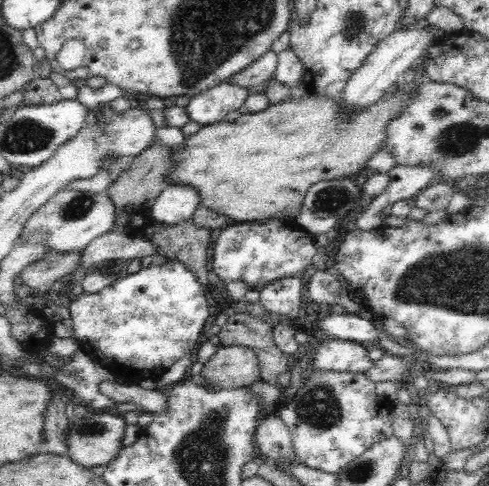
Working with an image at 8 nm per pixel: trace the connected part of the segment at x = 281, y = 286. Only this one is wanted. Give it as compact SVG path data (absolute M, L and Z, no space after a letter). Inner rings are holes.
M302 272L296 274L295 276L290 276L282 278L282 280L274 280L272 284L267 284L263 286L260 292L260 306L272 314L278 314L278 316L284 316L284 318L296 318L298 314L298 302L300 302L300 284L298 284L298 275Z

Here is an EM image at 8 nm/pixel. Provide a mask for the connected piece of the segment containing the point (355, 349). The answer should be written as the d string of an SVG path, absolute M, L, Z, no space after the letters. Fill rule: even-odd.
M328 338L312 354L312 370L363 373L373 363L366 357L368 347L358 342Z

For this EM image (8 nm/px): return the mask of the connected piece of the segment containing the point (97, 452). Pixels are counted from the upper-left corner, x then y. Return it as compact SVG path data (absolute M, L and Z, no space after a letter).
M90 411L82 418L76 417L66 428L66 456L86 469L91 470L92 467L100 465L106 466L106 462L110 463L110 460L114 460L118 450L123 448L123 446L120 446L120 440L124 437L125 427L125 420L118 418L118 416L112 416L112 414Z

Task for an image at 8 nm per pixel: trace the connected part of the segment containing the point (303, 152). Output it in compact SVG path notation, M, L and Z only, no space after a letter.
M305 96L303 100L291 97L280 104L270 105L254 114L240 115L235 121L220 121L200 129L185 138L183 146L171 148L171 167L167 172L168 186L190 187L198 195L197 208L205 208L220 216L227 216L236 223L263 222L268 218L293 218L302 209L310 186L322 180L334 180L351 176L360 170L367 158L385 142L385 124L399 115L406 96L392 98L382 96L370 108L359 109L351 116L341 116L337 97Z

